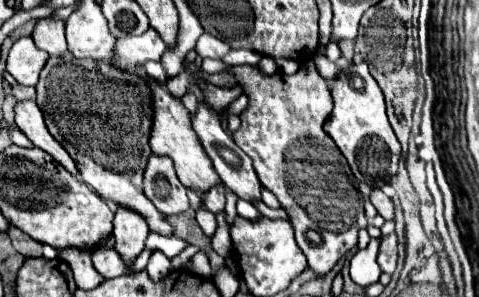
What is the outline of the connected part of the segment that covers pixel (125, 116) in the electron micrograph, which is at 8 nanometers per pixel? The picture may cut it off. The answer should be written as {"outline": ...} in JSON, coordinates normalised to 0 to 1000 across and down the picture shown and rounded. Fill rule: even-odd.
{"outline":[[[138,175],[129,189],[100,195],[100,215],[84,242],[75,316],[79,316],[79,357],[92,384],[104,451],[134,492],[134,505],[146,512],[163,579],[171,586],[171,606],[184,626],[192,626],[213,667],[225,667],[242,694],[259,694],[301,727],[313,781],[359,795],[363,761],[347,747],[342,721],[326,707],[326,694],[301,660],[301,640],[296,640],[296,586],[313,525],[309,471],[313,471],[313,431],[317,431],[317,391],[322,391],[317,303],[301,242],[296,236],[284,242],[276,229],[251,236],[246,222],[234,222],[209,202],[159,202],[146,175]]]}

